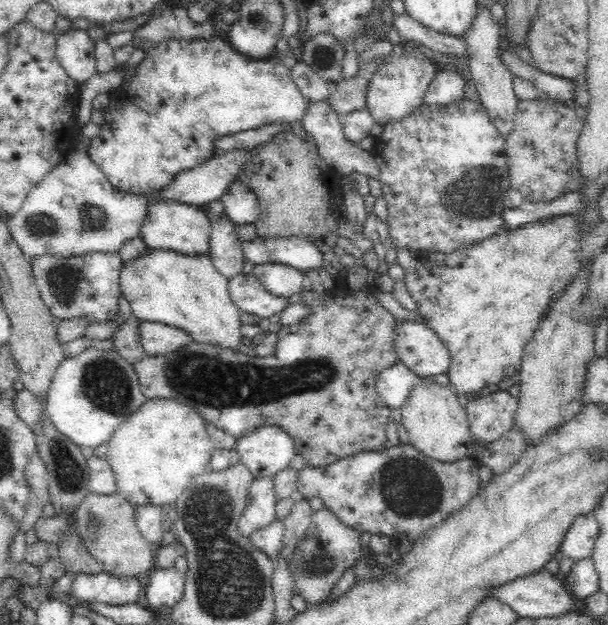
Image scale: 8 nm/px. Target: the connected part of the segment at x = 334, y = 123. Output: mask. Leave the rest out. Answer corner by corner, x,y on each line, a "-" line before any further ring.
327,97
321,101
311,101
306,106
305,114
302,119
299,119
299,123
304,127
308,135
313,136
312,140
317,145
317,150
324,166
328,165
334,170
340,171
343,175
347,175
349,172
360,172
366,175
366,177
377,179
379,169
372,154
360,148
357,142
351,142
346,139
342,131
340,118
333,110
329,97

